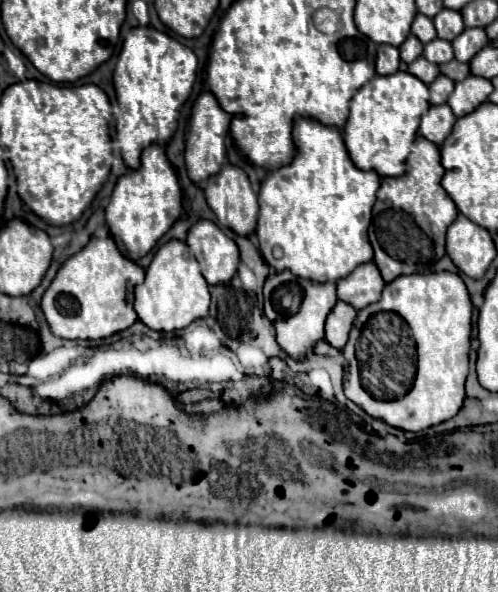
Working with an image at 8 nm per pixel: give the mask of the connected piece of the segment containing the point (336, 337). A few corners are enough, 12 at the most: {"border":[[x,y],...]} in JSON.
{"border":[[337,302],[325,322],[325,340],[341,350],[357,310]]}

